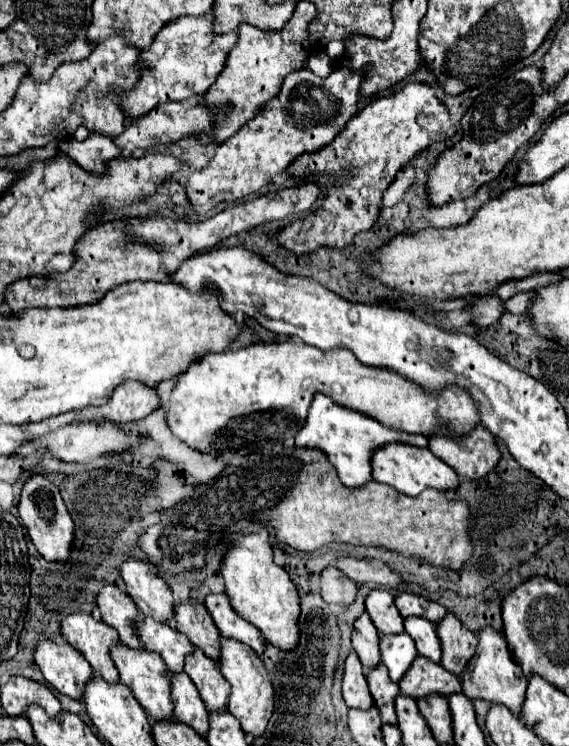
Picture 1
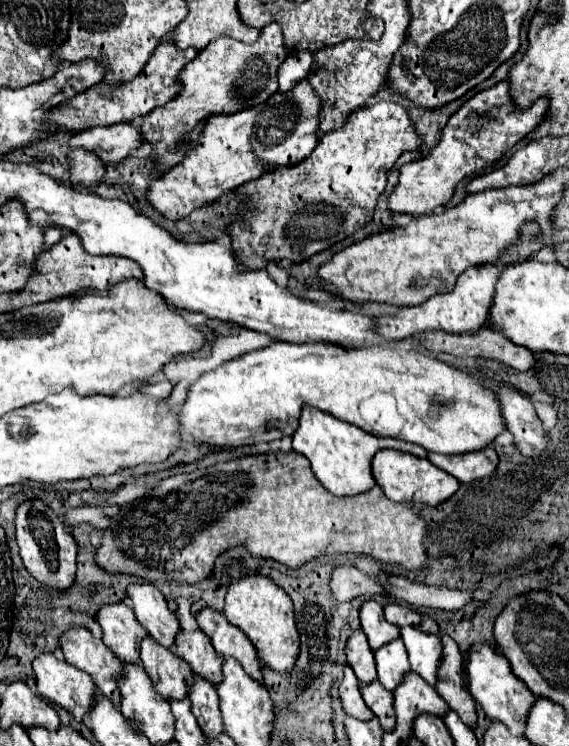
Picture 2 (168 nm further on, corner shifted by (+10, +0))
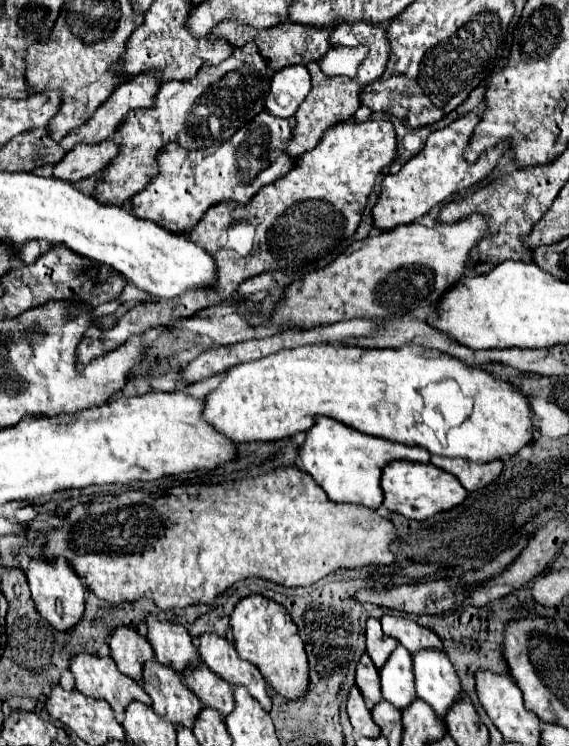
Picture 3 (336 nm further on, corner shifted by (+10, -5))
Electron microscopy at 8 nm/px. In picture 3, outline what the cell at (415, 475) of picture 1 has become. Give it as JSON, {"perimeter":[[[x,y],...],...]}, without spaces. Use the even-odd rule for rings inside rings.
{"perimeter":[[[391,461],[381,475],[381,487],[385,491],[383,507],[391,513],[399,513],[407,519],[429,519],[435,513],[449,511],[467,499],[467,491],[451,473],[437,469],[431,463]]]}

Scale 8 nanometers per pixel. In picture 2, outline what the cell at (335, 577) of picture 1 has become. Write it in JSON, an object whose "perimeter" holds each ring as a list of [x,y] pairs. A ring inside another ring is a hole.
{"perimeter":[[[339,566],[329,578],[331,594],[337,602],[351,602],[357,596],[385,594],[377,580],[359,572],[355,566]]]}

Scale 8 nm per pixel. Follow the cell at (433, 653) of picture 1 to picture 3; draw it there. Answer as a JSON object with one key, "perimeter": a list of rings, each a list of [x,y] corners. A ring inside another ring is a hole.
{"perimeter":[[[419,651],[413,655],[417,695],[431,705],[439,719],[445,719],[447,709],[461,697],[459,677],[445,651]]]}

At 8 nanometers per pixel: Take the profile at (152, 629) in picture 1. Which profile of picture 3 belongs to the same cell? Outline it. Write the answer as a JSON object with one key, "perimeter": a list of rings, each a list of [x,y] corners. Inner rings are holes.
{"perimeter":[[[157,661],[145,663],[143,689],[153,699],[153,711],[173,725],[193,727],[201,707],[201,701],[183,685],[181,675]]]}

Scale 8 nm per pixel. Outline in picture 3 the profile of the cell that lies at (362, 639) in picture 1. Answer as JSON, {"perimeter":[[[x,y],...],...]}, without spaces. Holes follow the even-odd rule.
{"perimeter":[[[365,653],[357,665],[357,687],[361,691],[361,695],[371,703],[377,705],[379,701],[383,701],[381,695],[381,685],[379,685],[379,671],[373,665],[373,661],[369,659],[369,655]]]}

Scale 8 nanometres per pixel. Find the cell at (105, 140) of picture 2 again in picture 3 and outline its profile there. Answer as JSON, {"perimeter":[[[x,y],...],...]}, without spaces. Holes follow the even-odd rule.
{"perimeter":[[[103,141],[99,145],[77,145],[53,167],[53,177],[69,183],[87,179],[99,173],[117,155],[117,151],[117,145],[111,141]]]}

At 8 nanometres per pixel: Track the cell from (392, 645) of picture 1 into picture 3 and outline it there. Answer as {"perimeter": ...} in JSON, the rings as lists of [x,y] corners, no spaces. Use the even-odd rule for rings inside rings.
{"perimeter":[[[397,645],[379,675],[383,697],[397,709],[405,709],[417,699],[417,691],[413,689],[413,657],[403,645]]]}

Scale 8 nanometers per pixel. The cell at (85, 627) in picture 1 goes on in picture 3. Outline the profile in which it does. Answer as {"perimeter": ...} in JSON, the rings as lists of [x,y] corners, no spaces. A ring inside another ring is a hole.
{"perimeter":[[[81,653],[81,655],[75,655],[71,659],[71,673],[75,675],[75,681],[77,681],[77,691],[87,695],[87,697],[95,697],[95,699],[105,699],[111,709],[115,713],[123,713],[125,707],[133,701],[139,701],[139,703],[145,703],[145,705],[153,705],[149,695],[143,691],[143,687],[139,683],[135,683],[133,679],[129,679],[127,675],[123,675],[117,665],[111,661],[111,657],[107,659],[101,659],[101,657],[93,657],[89,653]]]}

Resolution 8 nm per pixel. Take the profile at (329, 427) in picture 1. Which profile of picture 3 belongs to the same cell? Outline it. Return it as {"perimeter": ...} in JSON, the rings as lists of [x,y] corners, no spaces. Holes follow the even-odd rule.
{"perimeter":[[[317,417],[315,425],[307,431],[307,441],[299,449],[301,467],[315,479],[319,487],[329,495],[331,501],[343,503],[359,503],[365,507],[379,507],[383,503],[383,491],[379,485],[381,471],[387,463],[403,459],[423,463],[429,461],[429,451],[419,445],[401,445],[393,441],[385,441],[381,437],[369,437],[353,427],[347,427],[329,417]]]}

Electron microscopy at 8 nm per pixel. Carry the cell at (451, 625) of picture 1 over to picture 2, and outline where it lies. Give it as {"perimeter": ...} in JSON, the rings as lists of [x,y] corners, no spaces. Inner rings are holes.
{"perimeter":[[[441,634],[441,644],[443,644],[443,658],[439,662],[435,690],[449,704],[449,708],[461,716],[465,724],[475,728],[475,720],[477,720],[475,700],[467,690],[461,650],[457,648],[457,642],[445,634]]]}

